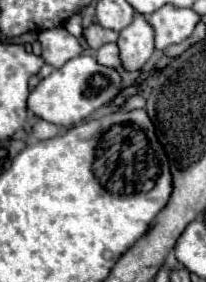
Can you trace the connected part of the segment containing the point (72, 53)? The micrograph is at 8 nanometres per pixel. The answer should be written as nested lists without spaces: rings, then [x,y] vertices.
[[[55,27],[55,29],[45,29],[37,35],[41,47],[43,47],[43,59],[45,63],[49,63],[51,67],[61,67],[65,65],[69,59],[77,57],[83,53],[81,43],[77,41],[77,37],[73,37],[65,27]]]

